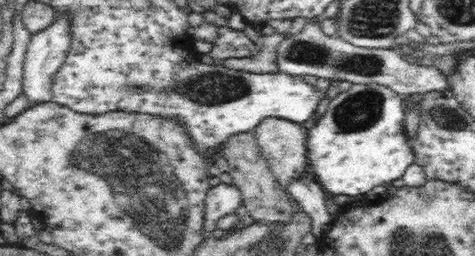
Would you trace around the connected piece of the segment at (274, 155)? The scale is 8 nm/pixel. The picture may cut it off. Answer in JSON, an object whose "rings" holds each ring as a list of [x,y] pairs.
{"rings":[[[267,118],[260,122],[255,130],[256,139],[260,145],[263,158],[269,165],[276,183],[282,189],[288,189],[296,181],[300,181],[310,169],[307,161],[306,135],[307,130],[300,124],[285,121],[280,118]]]}

